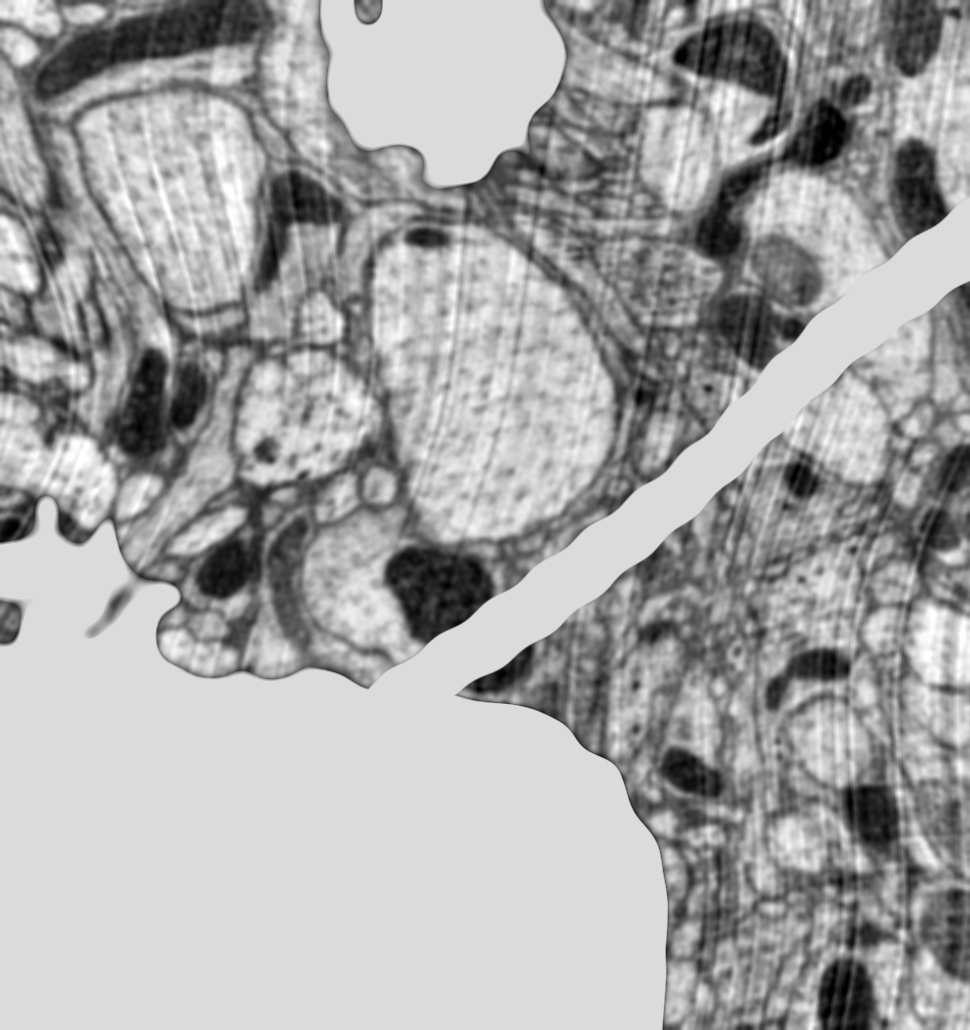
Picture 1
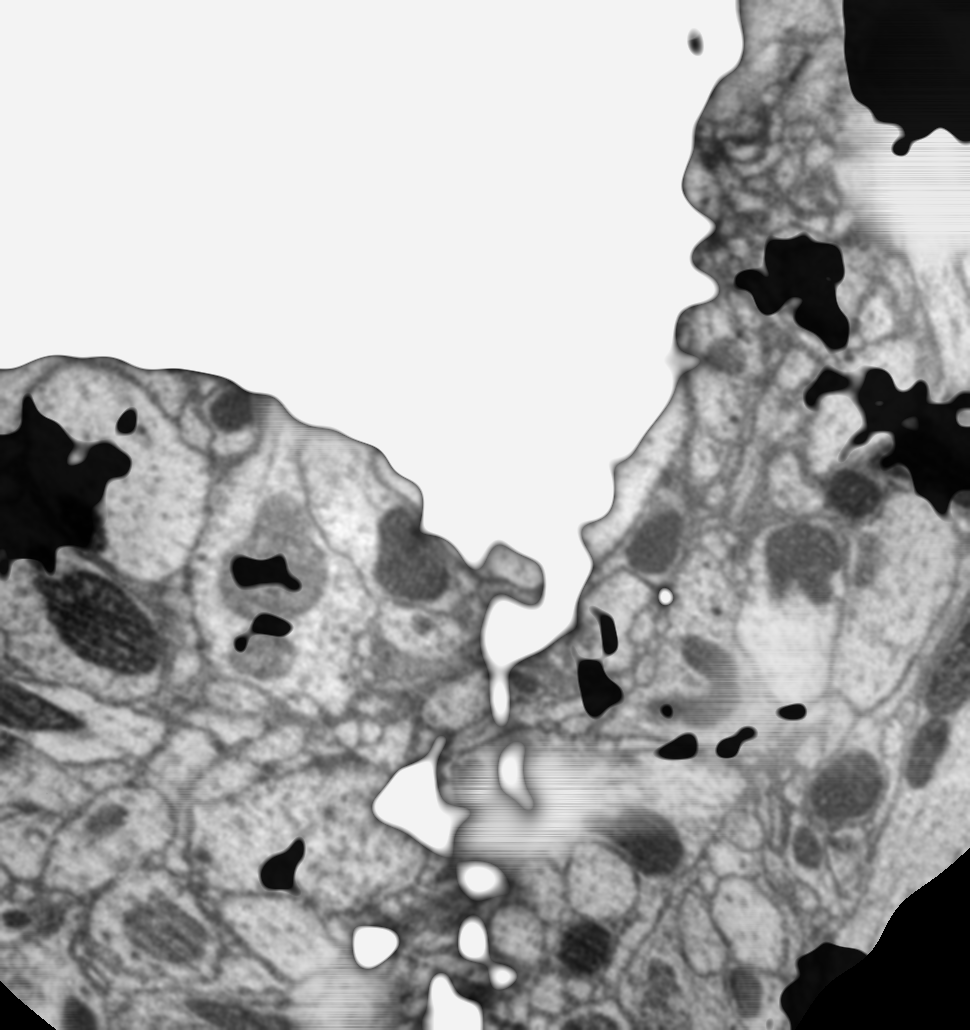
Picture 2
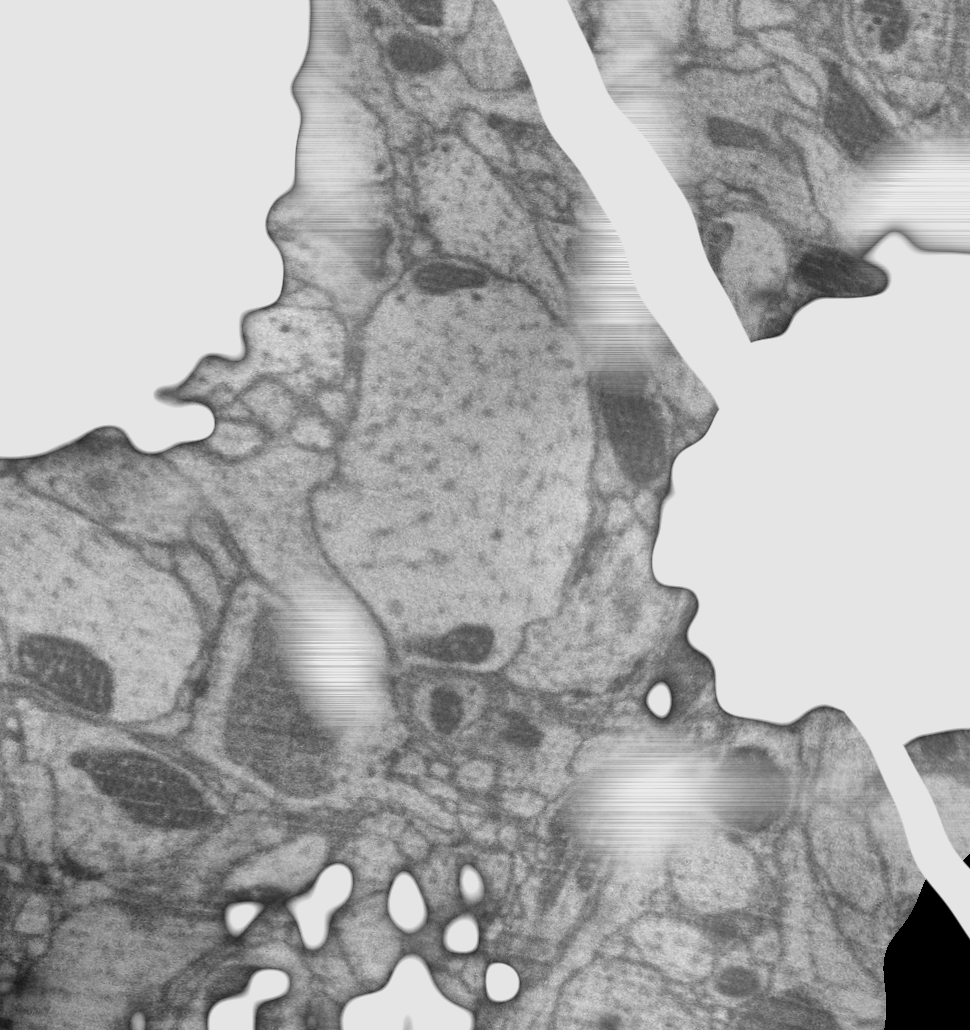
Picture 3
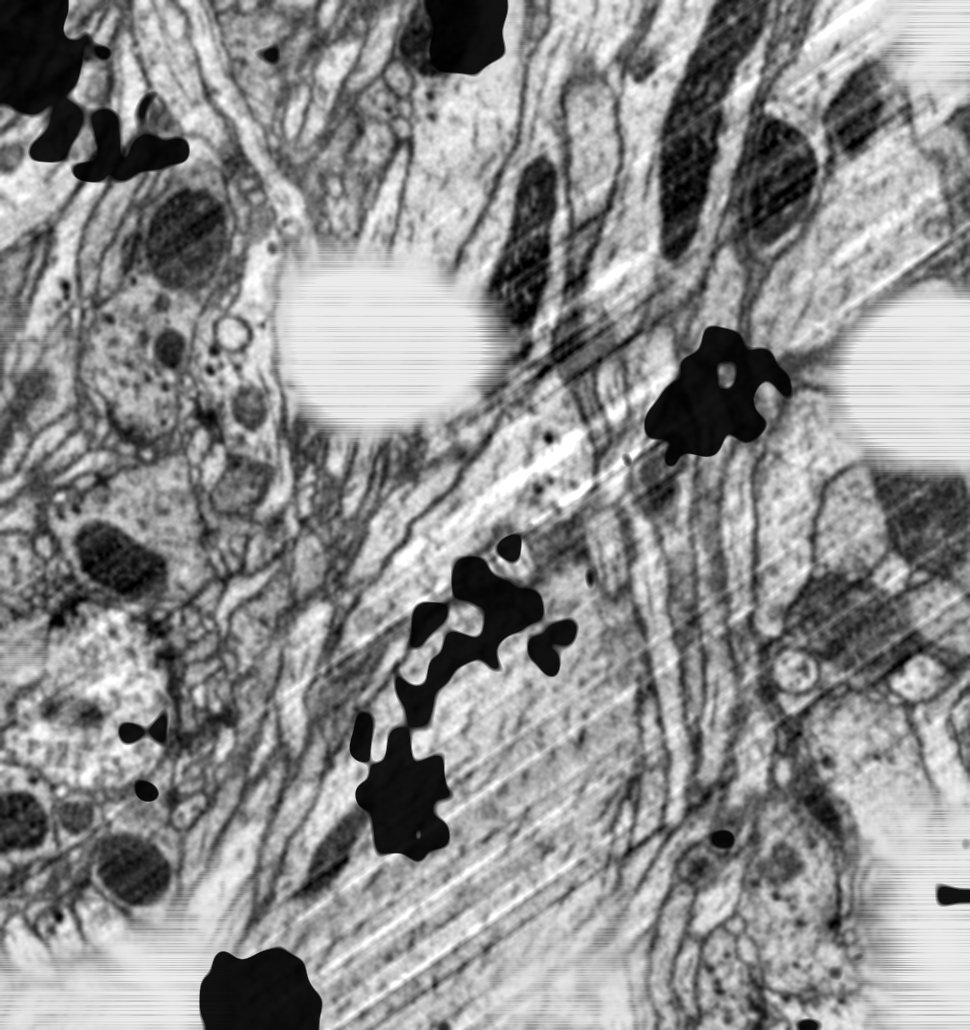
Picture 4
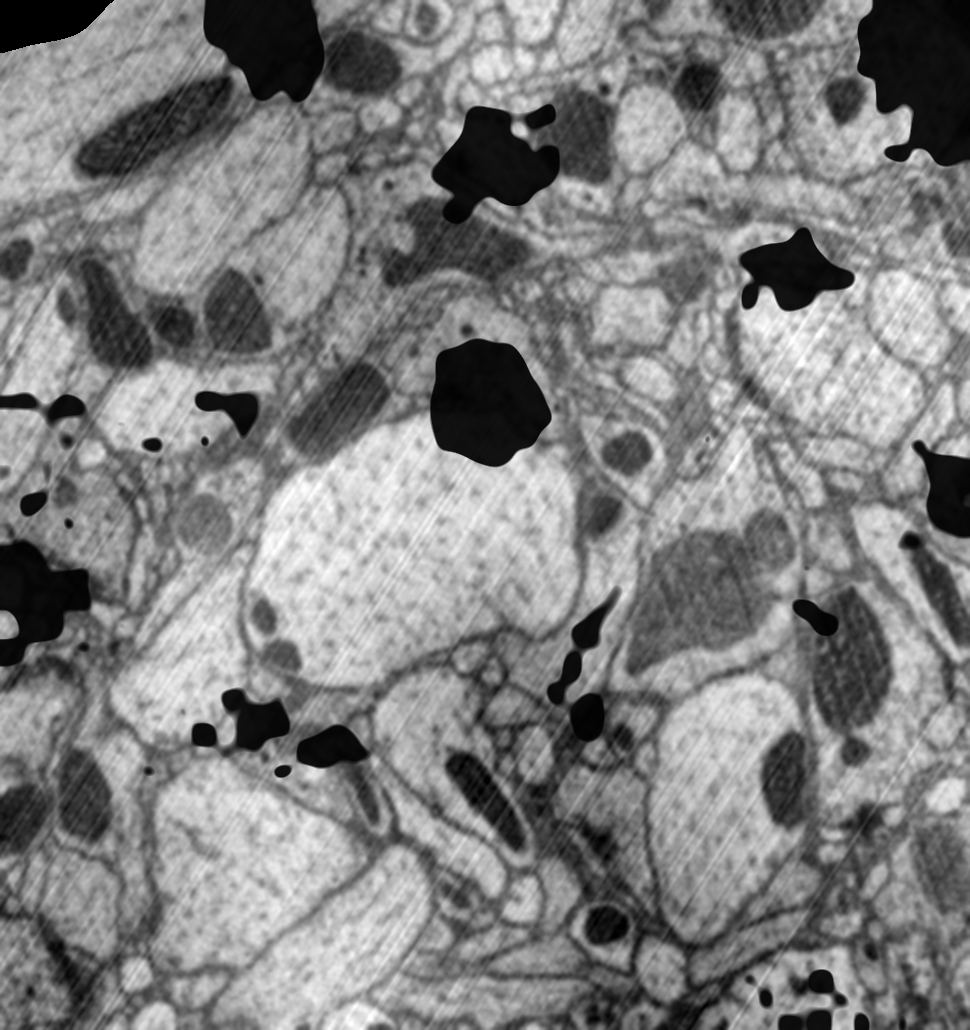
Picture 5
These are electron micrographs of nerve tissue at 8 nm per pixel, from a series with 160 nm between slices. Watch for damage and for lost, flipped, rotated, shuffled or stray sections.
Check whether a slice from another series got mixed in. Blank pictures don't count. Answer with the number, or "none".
4

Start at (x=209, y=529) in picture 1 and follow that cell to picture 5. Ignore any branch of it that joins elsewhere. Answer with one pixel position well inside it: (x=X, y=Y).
(x=532, y=746)

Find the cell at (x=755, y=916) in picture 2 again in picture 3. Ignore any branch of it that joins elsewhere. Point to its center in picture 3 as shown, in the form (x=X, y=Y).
(x=950, y=826)

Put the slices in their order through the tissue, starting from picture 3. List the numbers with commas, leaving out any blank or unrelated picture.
3, 5, 2, 1

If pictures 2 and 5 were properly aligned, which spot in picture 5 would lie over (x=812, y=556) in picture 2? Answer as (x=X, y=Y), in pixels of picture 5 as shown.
(x=246, y=302)

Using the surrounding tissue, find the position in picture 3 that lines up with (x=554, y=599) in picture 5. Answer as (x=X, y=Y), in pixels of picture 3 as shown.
(x=359, y=548)

